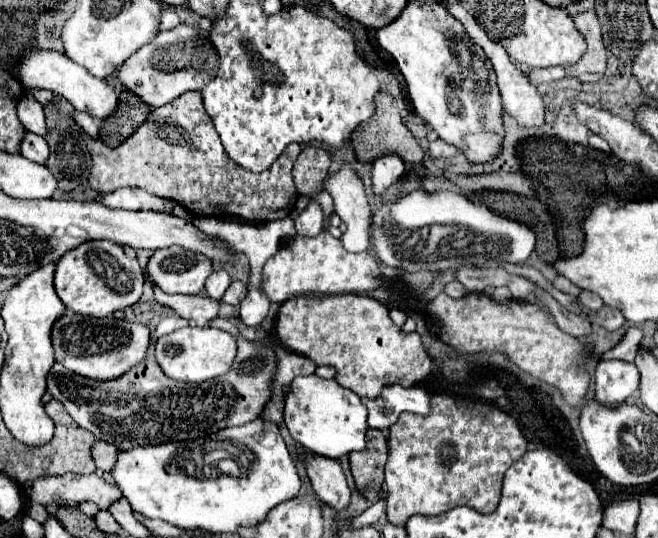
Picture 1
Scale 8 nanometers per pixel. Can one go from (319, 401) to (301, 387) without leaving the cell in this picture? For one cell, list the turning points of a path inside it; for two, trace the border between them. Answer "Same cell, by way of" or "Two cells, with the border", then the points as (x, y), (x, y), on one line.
Same cell, by way of (315, 389)

